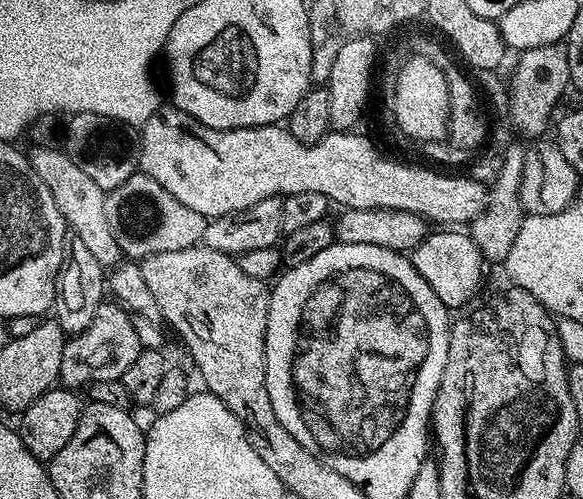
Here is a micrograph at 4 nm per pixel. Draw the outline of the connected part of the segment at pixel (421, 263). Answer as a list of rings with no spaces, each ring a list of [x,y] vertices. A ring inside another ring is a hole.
[[[434,230],[431,231],[414,251],[409,253],[409,258],[414,263],[414,268],[432,286],[436,298],[444,302],[447,310],[462,308],[478,292],[482,284],[482,267],[484,261],[482,251],[476,246],[476,242],[462,230]]]

